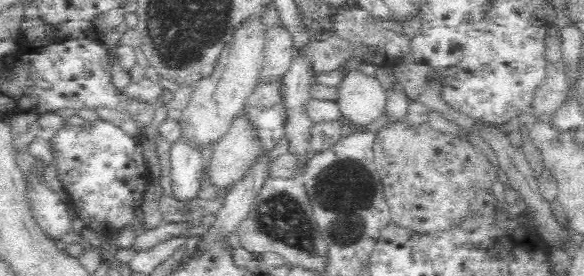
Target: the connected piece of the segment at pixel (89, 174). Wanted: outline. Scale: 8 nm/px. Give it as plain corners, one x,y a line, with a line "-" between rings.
98,120
88,126
68,125
56,131
52,141
56,147
54,160
58,167
58,177
65,191
70,194
71,202
76,214
82,218
83,226
92,230
93,236
98,236
101,244
112,244
126,232
138,234
145,226
144,219
140,216
140,209
146,197
146,184
150,179
149,168
142,162
139,137
130,137
113,123

